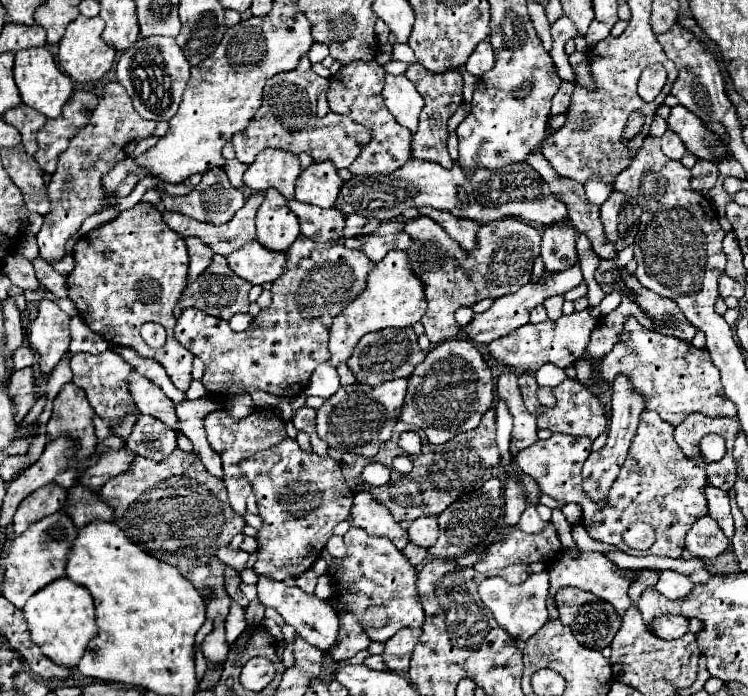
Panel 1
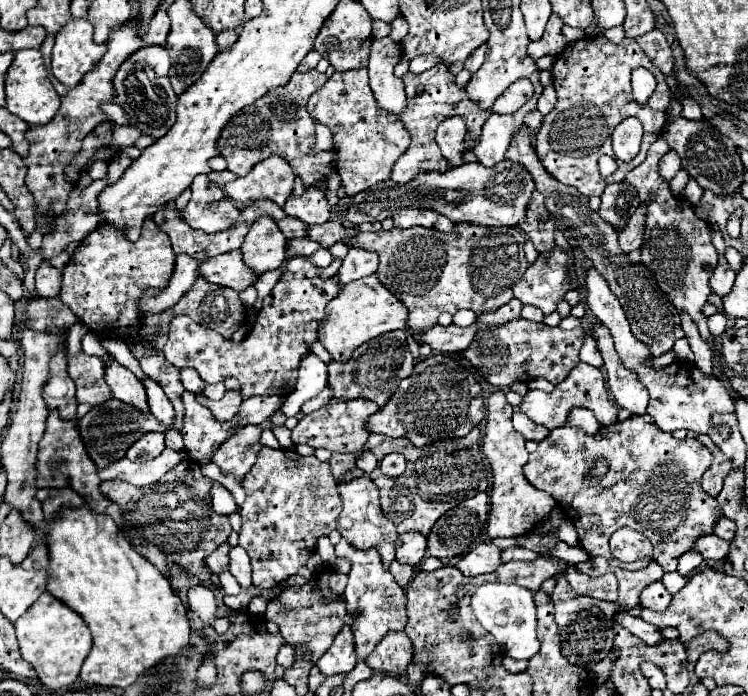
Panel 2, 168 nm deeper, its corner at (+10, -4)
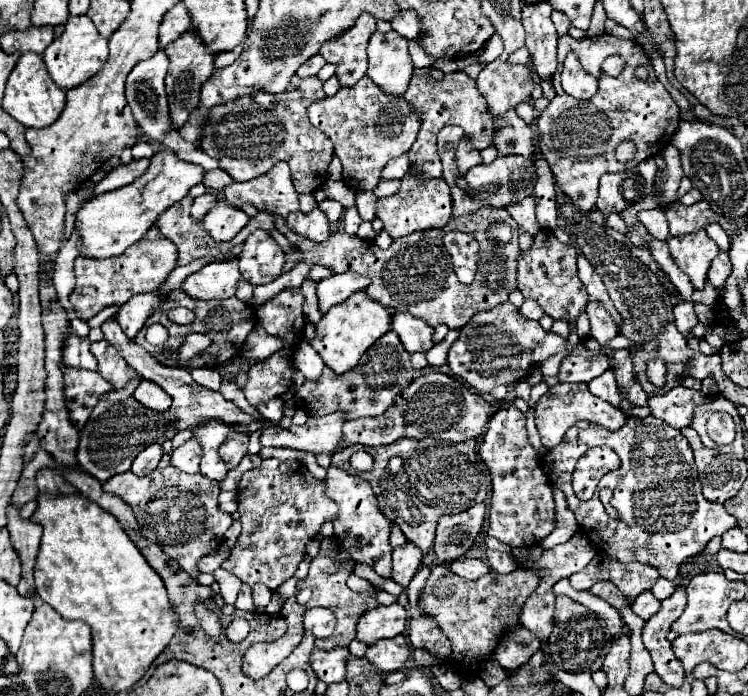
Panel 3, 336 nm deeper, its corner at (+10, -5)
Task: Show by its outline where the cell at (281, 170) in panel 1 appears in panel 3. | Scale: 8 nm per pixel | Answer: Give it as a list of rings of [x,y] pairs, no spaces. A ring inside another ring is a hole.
[[[278,162],[256,180],[228,184],[224,188],[224,200],[236,208],[250,202],[258,210],[268,210],[282,218],[298,210],[298,194],[290,180],[290,168],[284,162]]]

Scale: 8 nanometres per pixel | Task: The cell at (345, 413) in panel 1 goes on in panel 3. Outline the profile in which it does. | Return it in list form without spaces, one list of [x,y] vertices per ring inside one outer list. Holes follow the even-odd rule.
[[[332,412],[328,416],[310,416],[304,426],[292,424],[288,430],[280,426],[264,428],[260,442],[262,446],[292,448],[314,454],[332,454],[340,446],[344,422],[344,412]]]

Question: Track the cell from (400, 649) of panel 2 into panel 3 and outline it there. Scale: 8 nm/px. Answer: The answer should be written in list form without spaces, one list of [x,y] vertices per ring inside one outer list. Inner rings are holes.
[[[394,636],[394,638],[386,638],[386,640],[378,640],[376,644],[368,646],[366,658],[384,674],[394,672],[394,670],[402,670],[410,658],[410,648],[406,638]]]

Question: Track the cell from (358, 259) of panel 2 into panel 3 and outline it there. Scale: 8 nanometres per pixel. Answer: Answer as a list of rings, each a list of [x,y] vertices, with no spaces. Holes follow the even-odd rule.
[[[342,272],[342,274],[334,274],[330,278],[320,280],[316,290],[320,312],[322,314],[328,312],[328,308],[344,302],[350,294],[354,294],[360,288],[368,288],[368,280],[358,272]]]

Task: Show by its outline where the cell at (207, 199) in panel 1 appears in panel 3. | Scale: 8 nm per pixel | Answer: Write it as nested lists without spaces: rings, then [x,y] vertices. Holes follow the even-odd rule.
[[[216,200],[216,204],[202,218],[202,224],[214,240],[224,242],[224,240],[232,240],[246,226],[248,220],[250,218],[240,208],[234,208],[224,204],[222,200]]]

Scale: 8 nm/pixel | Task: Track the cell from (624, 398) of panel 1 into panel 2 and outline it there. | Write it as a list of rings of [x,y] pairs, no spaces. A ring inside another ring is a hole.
[[[596,321],[592,325],[592,337],[596,339],[596,347],[602,353],[606,375],[608,375],[608,389],[616,401],[618,407],[630,409],[634,413],[646,413],[648,405],[648,391],[640,383],[634,371],[626,369],[614,349],[614,339],[604,327],[604,323]]]

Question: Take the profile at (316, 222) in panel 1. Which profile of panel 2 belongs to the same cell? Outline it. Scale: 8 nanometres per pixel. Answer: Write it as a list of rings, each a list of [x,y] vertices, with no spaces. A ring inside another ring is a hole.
[[[266,199],[266,201],[256,201],[254,205],[248,205],[248,207],[242,211],[238,223],[236,223],[234,227],[230,227],[228,231],[222,231],[222,233],[204,233],[204,231],[192,229],[192,227],[182,219],[182,215],[180,215],[180,211],[178,211],[176,207],[166,207],[166,209],[158,211],[152,219],[154,219],[154,223],[156,223],[164,233],[168,233],[168,237],[170,237],[170,241],[172,241],[172,249],[174,249],[176,255],[186,253],[186,255],[194,257],[196,261],[204,261],[204,259],[210,259],[210,257],[214,257],[214,255],[240,249],[242,239],[246,237],[246,231],[252,227],[252,223],[254,223],[256,219],[260,219],[260,217],[264,217],[264,215],[270,217],[270,219],[274,219],[274,223],[276,223],[278,229],[284,233],[286,239],[306,237],[306,235],[304,235],[306,223],[300,223],[298,219],[288,219],[288,217],[282,213],[282,209],[276,207],[276,203],[272,203],[272,201],[268,201],[268,199]]]

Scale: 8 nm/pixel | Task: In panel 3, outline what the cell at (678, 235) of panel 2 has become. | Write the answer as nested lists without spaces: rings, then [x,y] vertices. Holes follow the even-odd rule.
[[[706,230],[689,233],[688,236],[668,236],[666,244],[672,260],[690,278],[694,290],[704,290],[710,264],[720,252],[718,244],[706,234]]]

